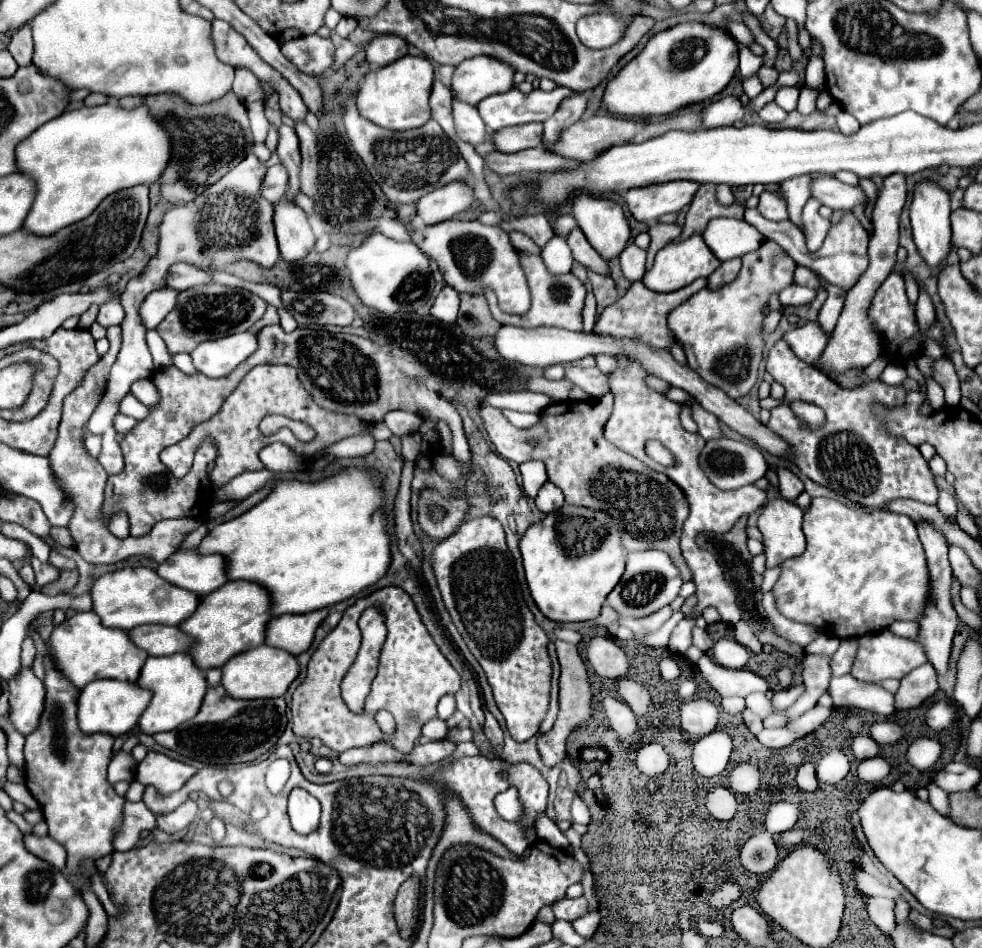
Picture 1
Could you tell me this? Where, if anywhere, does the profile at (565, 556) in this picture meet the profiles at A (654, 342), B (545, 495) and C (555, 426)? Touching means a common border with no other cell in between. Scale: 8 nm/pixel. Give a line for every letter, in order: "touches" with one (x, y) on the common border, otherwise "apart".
A: apart
B: touches (556, 509)
C: touches (609, 515)

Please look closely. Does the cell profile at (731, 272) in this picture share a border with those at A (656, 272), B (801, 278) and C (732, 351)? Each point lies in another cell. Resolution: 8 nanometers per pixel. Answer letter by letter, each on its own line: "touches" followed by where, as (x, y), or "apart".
A: touches (713, 270)
B: apart
C: touches (730, 281)

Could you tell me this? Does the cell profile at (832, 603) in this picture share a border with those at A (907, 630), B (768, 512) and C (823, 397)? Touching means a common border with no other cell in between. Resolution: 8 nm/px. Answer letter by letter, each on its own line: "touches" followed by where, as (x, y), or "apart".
A: touches (902, 620)
B: touches (804, 540)
C: touches (865, 506)

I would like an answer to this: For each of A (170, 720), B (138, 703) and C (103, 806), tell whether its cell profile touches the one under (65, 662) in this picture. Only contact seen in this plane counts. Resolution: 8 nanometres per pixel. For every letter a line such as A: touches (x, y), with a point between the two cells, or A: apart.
A: touches (141, 669)
B: touches (111, 679)
C: touches (60, 673)

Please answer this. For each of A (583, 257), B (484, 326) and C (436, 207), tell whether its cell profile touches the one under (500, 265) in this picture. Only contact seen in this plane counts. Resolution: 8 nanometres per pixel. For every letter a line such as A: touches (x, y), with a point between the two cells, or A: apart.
A: apart
B: touches (472, 295)
C: touches (440, 222)

